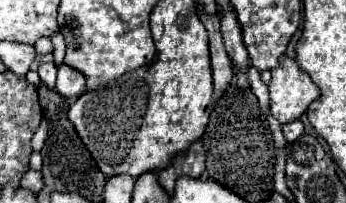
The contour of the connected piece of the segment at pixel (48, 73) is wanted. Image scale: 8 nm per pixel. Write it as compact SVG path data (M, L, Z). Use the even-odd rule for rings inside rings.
M45 62L41 64L39 68L39 76L43 80L43 84L49 88L49 90L55 90L55 76L57 76L57 66L53 62Z

